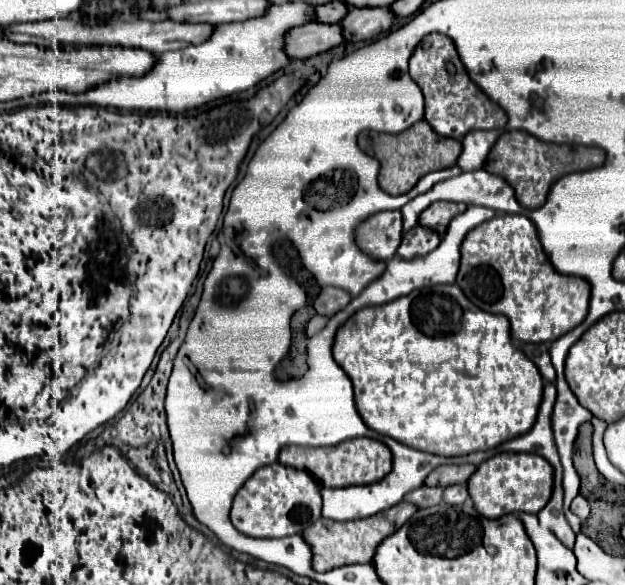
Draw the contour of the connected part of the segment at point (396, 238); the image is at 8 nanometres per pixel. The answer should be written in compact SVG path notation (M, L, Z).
M400 210L380 212L364 220L356 228L358 246L372 258L388 260L396 254L402 240L402 214Z

